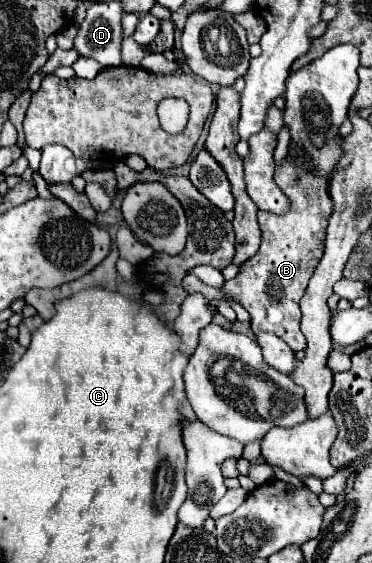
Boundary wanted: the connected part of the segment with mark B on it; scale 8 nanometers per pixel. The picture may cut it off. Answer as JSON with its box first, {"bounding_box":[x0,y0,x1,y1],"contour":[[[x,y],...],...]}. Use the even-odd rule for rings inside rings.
{"bounding_box":[184,151,332,351],"contour":[[[288,151],[288,157],[276,169],[274,175],[276,185],[290,199],[290,211],[286,215],[258,211],[258,225],[262,229],[260,251],[252,259],[242,263],[240,275],[230,281],[224,281],[222,289],[206,285],[192,273],[184,277],[184,289],[188,293],[204,293],[208,301],[218,301],[224,299],[224,295],[228,295],[232,301],[238,301],[250,313],[254,333],[274,333],[280,339],[284,339],[294,351],[304,351],[306,339],[300,331],[300,299],[322,255],[328,215],[332,213],[332,199],[328,195],[326,179],[320,179],[310,171],[300,171],[300,167],[296,167],[296,163],[290,161],[292,151]]]}

